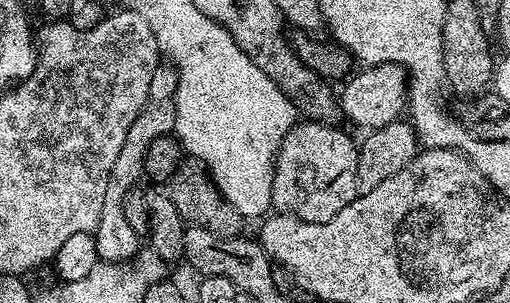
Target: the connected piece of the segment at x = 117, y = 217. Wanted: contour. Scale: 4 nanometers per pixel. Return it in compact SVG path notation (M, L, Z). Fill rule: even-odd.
M170 65L156 67L154 76L150 79L149 92L146 95L146 103L142 112L138 113L126 138L122 143L121 152L114 161L110 171L110 178L106 183L105 200L102 201L102 213L99 215L99 223L93 232L95 237L96 256L101 262L119 263L129 262L139 252L140 237L134 233L126 215L123 212L122 201L126 193L132 187L139 184L144 175L146 151L150 142L162 135L171 134L176 128L176 93L177 73Z

